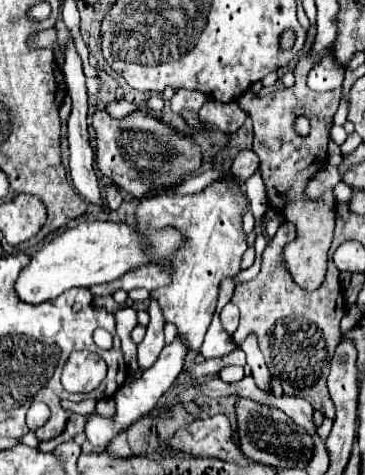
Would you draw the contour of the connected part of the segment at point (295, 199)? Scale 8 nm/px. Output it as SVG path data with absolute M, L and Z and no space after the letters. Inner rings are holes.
M304 53L300 57L294 69L294 77L296 77L294 87L272 91L264 97L254 97L254 93L246 91L238 99L238 105L254 121L254 153L260 157L260 175L268 189L268 201L286 217L286 221L292 221L298 231L298 239L284 247L284 261L294 281L302 289L310 289L310 291L318 289L322 277L326 275L328 249L332 243L334 219L336 219L334 197L330 191L322 195L318 201L304 203L306 183L326 165L326 145L328 145L326 125L332 121L332 115L336 113L336 105L340 101L340 89L336 89L334 93L314 93L306 87L306 75L320 57L322 53L318 53L316 57ZM298 117L310 119L310 133L306 137L298 135L298 131L294 129Z

